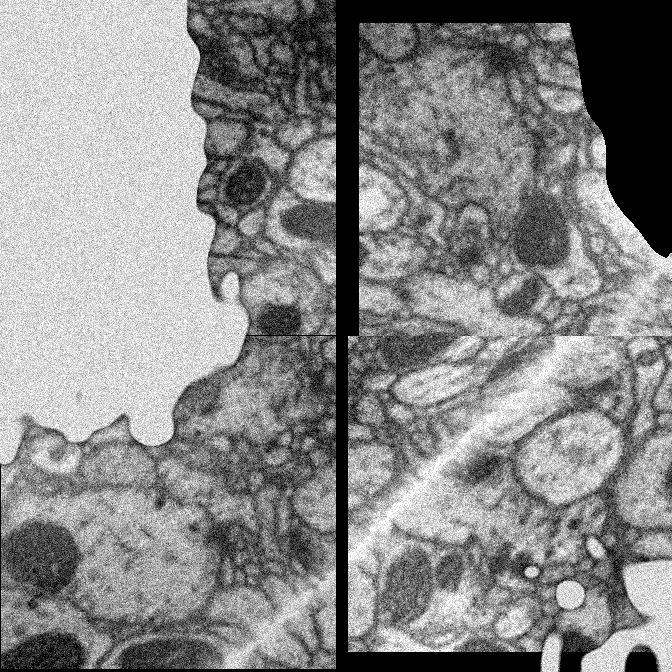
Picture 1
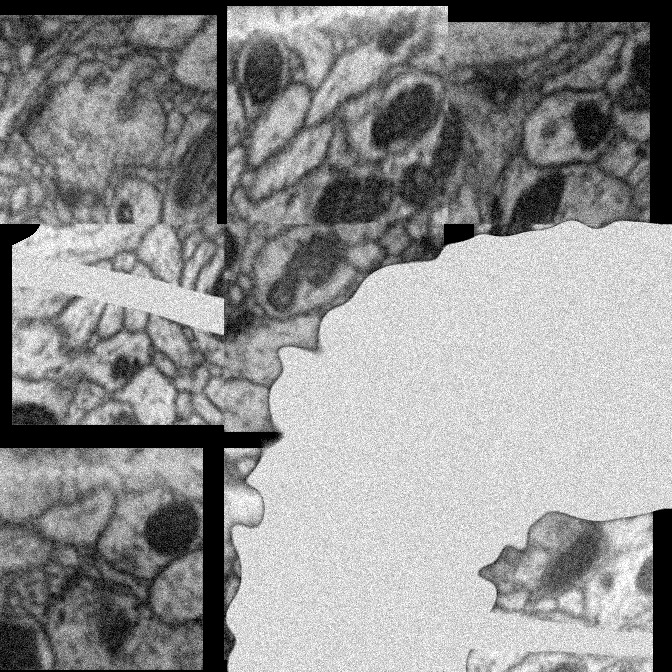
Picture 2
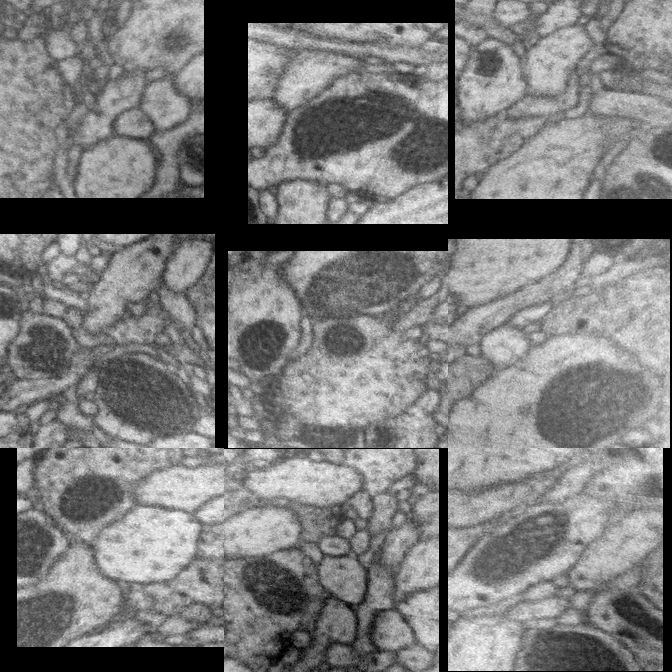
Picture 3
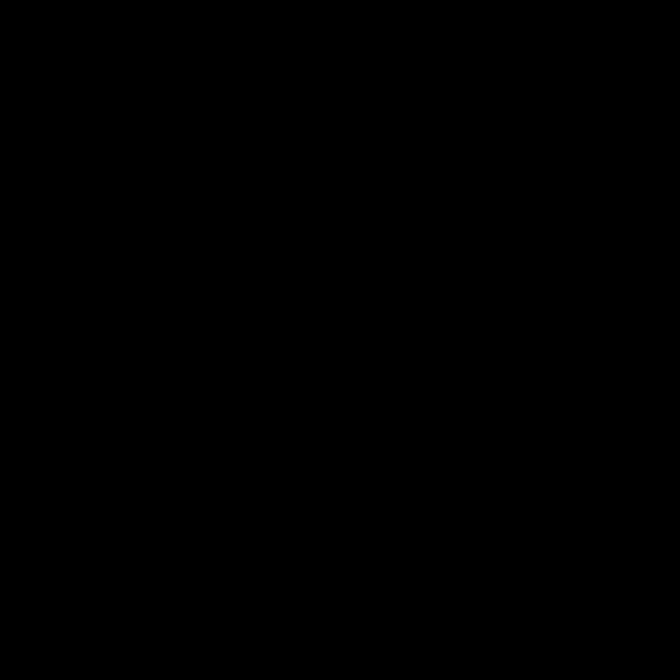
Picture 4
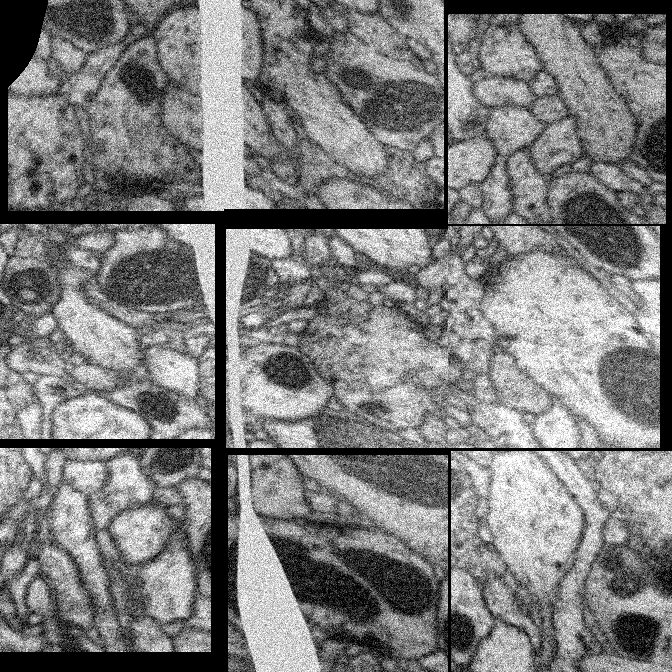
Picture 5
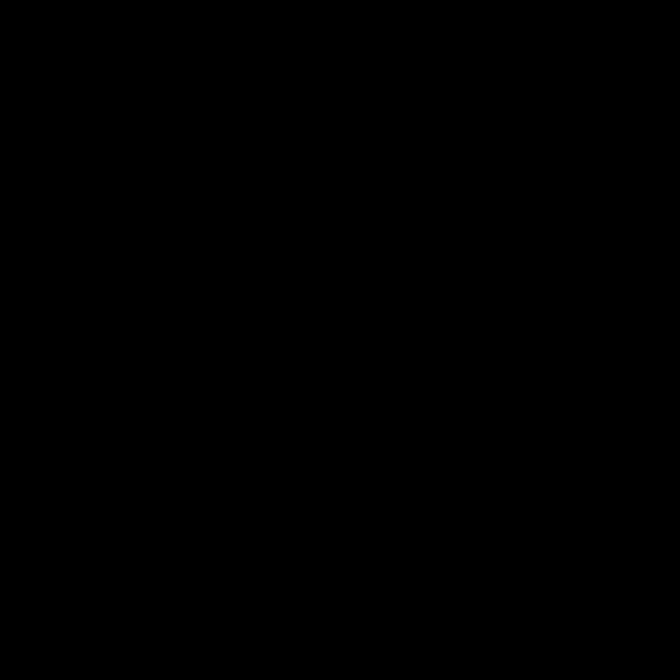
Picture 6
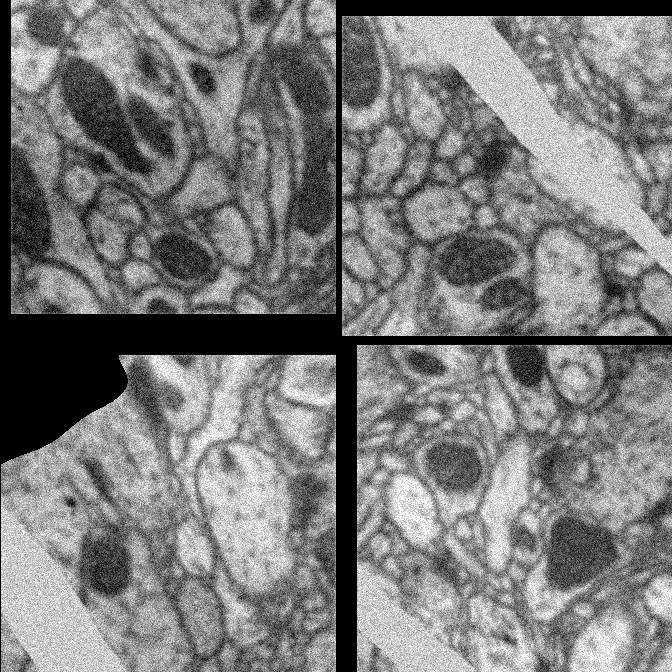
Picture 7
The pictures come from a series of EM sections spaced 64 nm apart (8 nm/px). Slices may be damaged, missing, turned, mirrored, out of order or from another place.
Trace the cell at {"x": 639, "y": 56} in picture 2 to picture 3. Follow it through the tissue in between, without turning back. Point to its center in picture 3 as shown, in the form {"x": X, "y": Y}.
{"x": 544, "y": 66}

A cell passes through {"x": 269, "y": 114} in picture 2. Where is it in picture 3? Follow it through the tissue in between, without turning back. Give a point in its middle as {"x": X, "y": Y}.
{"x": 255, "y": 123}

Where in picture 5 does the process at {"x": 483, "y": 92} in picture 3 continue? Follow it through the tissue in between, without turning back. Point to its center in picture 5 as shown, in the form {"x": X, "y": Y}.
{"x": 460, "y": 611}

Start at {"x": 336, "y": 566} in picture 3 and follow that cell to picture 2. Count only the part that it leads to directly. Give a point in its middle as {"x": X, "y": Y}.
{"x": 150, "y": 395}

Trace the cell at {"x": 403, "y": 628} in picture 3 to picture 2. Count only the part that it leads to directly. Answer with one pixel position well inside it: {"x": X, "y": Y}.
{"x": 34, "y": 351}

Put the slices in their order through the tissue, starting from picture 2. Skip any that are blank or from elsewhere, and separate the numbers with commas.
2, 7, 1, 5, 3

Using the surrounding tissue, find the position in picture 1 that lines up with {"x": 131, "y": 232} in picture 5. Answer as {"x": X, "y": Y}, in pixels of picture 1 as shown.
{"x": 477, "y": 349}

